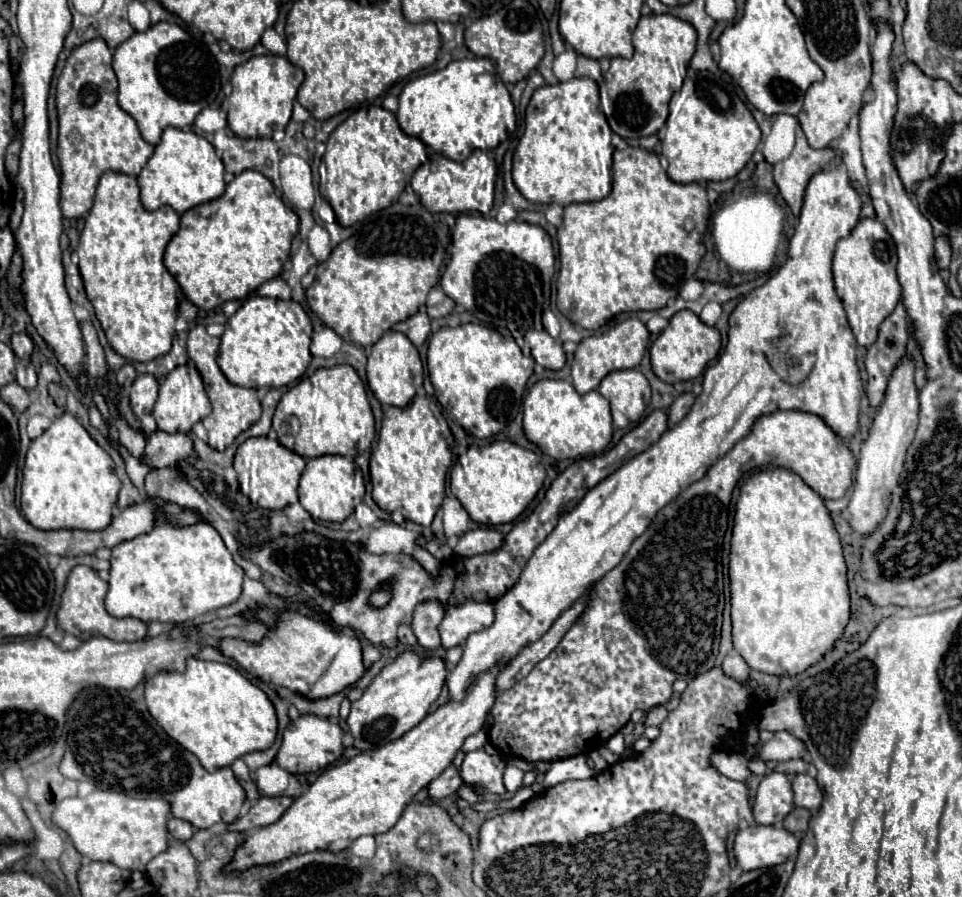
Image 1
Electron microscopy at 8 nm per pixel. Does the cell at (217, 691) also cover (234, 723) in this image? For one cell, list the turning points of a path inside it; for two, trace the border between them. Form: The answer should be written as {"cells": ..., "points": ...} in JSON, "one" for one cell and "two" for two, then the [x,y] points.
{"cells":"one","points":[[232,704]]}

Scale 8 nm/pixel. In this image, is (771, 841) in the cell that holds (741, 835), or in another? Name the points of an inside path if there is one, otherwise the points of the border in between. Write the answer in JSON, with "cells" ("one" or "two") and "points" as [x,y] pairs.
{"cells":"one","points":[[756,841]]}

